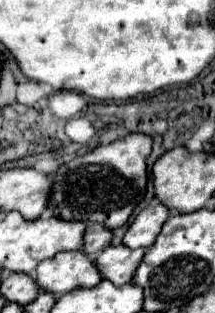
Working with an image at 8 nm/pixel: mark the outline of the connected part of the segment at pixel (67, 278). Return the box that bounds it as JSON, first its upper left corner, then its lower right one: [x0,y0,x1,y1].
[36,251,102,295]

